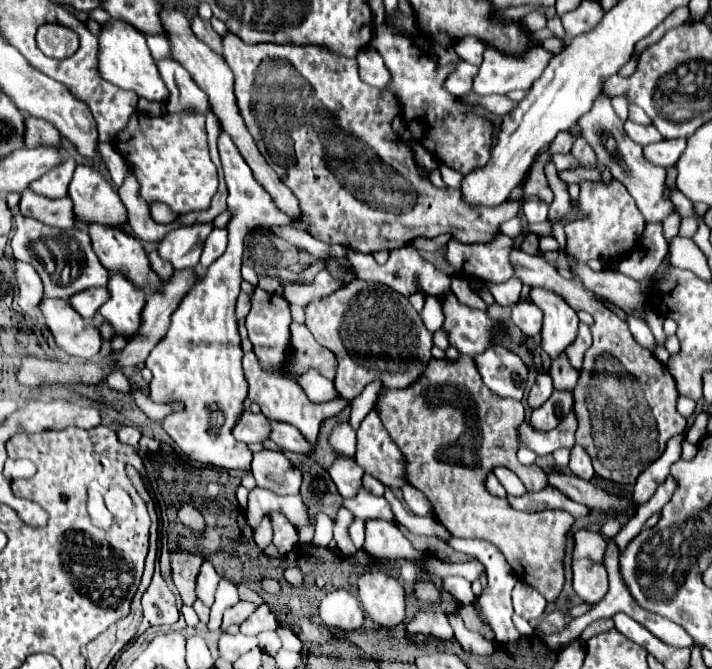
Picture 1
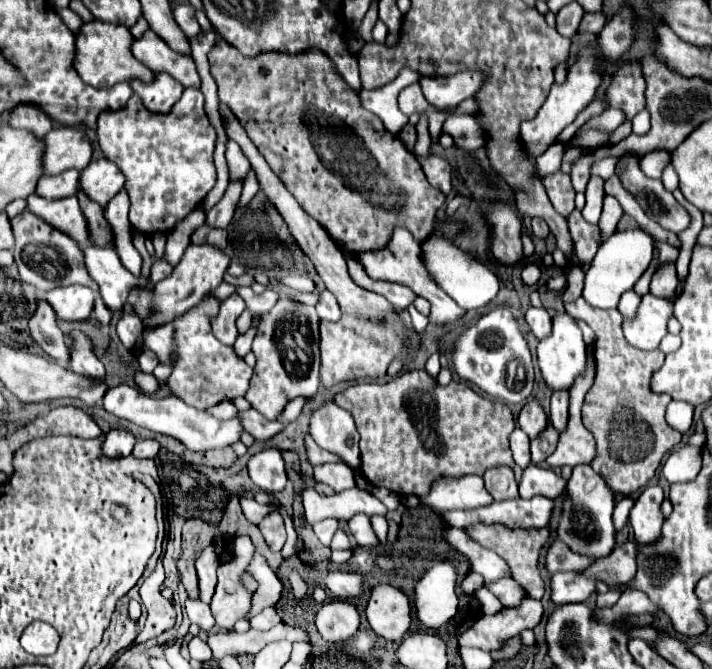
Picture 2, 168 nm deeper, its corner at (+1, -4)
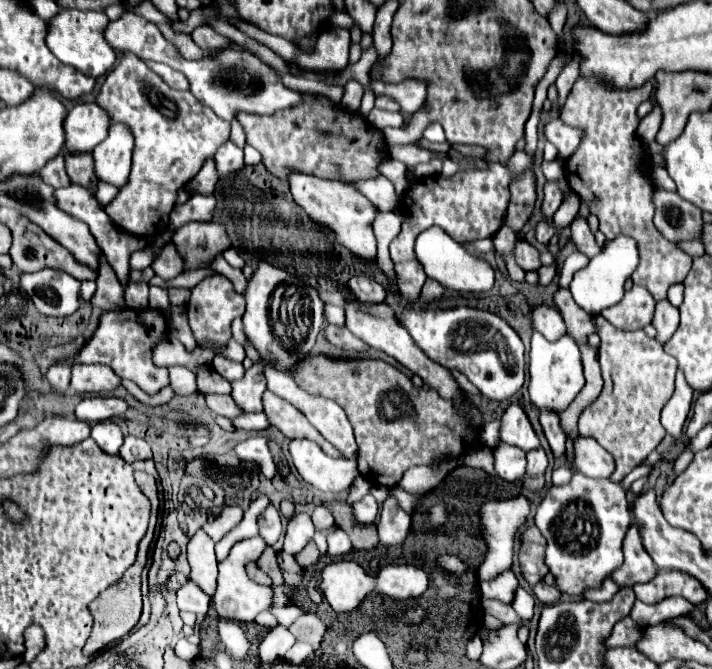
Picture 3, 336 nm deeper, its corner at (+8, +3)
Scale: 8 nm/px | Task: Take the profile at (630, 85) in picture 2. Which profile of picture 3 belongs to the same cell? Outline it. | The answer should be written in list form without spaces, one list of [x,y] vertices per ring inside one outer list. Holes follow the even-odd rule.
[[[578,78],[570,90],[560,118],[570,126],[584,128],[584,140],[578,150],[564,162],[564,172],[570,188],[580,198],[590,202],[590,212],[598,214],[600,230],[610,240],[618,232],[634,236],[640,248],[640,266],[634,272],[634,284],[646,286],[654,300],[666,298],[668,286],[682,282],[692,266],[692,258],[670,244],[654,226],[652,216],[652,180],[648,174],[646,152],[636,136],[636,108],[648,100],[652,84],[644,82],[638,88],[608,88],[596,78]]]

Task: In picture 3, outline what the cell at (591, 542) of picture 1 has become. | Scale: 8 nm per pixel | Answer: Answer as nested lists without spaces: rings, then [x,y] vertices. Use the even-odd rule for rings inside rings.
[[[536,526],[528,528],[520,548],[520,566],[522,574],[530,584],[536,584],[548,574],[548,566],[544,564],[544,550],[546,550],[546,540],[540,534],[540,530]]]

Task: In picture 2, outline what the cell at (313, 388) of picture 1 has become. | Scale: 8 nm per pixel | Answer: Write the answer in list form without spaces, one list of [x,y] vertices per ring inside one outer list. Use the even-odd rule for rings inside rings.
[[[297,397],[296,399],[289,401],[282,414],[279,415],[279,421],[283,421],[283,423],[295,421],[295,419],[299,417],[303,405],[305,405],[305,399],[303,399],[303,397]]]

